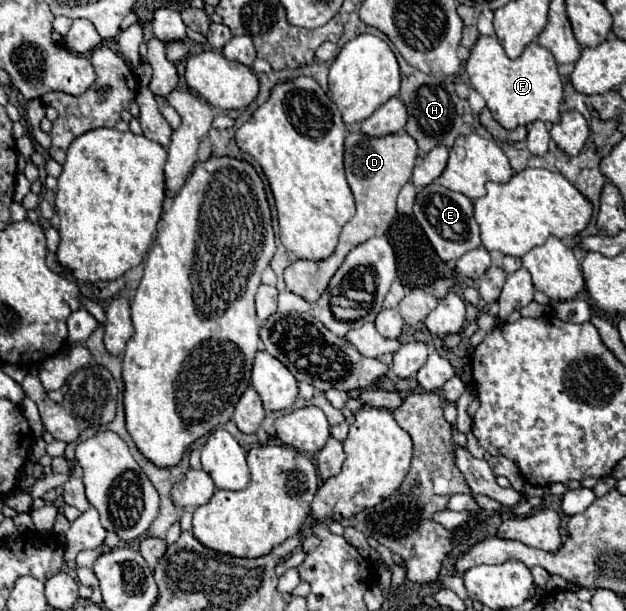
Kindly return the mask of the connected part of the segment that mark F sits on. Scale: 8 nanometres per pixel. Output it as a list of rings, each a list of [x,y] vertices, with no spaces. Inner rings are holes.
[[[479,37],[471,49],[469,61],[465,63],[465,71],[469,75],[469,83],[477,93],[483,95],[487,107],[501,127],[515,129],[517,125],[531,125],[533,121],[559,121],[563,81],[557,71],[555,57],[539,43],[527,45],[521,57],[509,59],[497,37]]]

